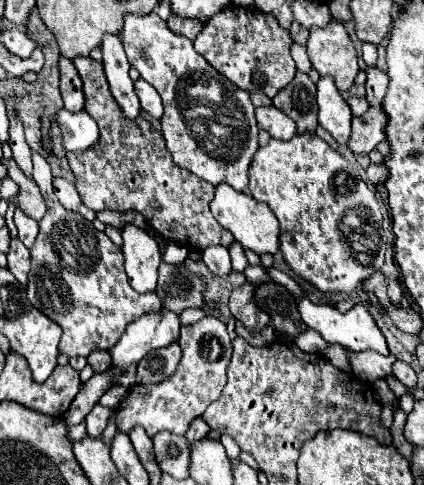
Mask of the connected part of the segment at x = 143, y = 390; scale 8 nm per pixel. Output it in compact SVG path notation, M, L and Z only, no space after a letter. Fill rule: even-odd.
M206 316L200 322L182 326L178 344L182 348L182 360L174 376L168 376L152 386L132 386L116 412L118 430L128 434L136 426L142 426L150 438L160 430L184 436L190 422L202 416L204 410L220 396L222 388L226 386L226 364L232 356L232 340L226 326L218 318Z

